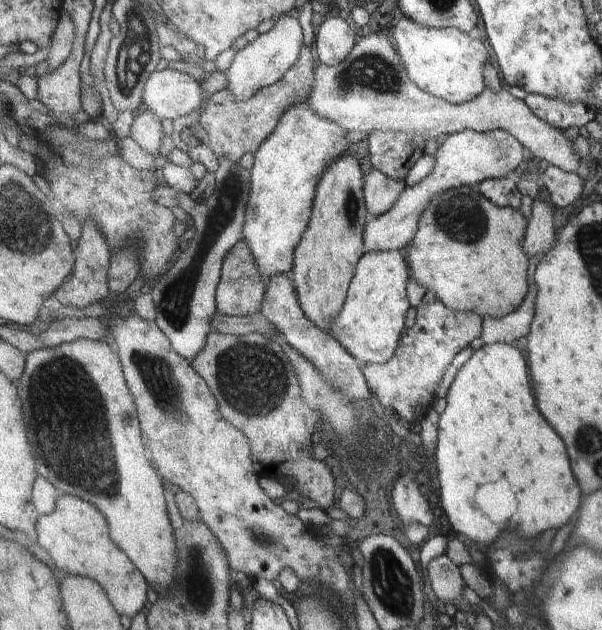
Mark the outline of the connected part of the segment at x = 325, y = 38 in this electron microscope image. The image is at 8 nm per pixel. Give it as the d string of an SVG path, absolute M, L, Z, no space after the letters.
M338 16L325 19L315 30L316 50L320 62L327 66L337 66L345 62L357 44L355 34L355 26L346 18Z

